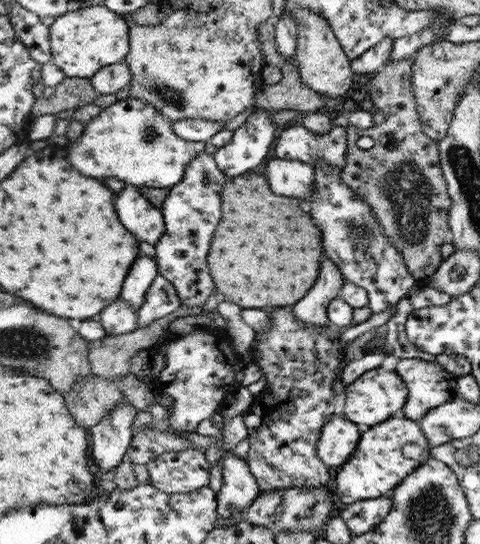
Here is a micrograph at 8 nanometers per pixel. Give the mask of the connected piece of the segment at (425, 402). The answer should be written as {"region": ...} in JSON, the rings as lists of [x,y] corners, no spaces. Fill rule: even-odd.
{"region":[[[404,359],[399,361],[395,372],[403,378],[409,389],[407,403],[401,409],[404,417],[422,420],[432,408],[456,399],[458,377],[439,363]]]}

